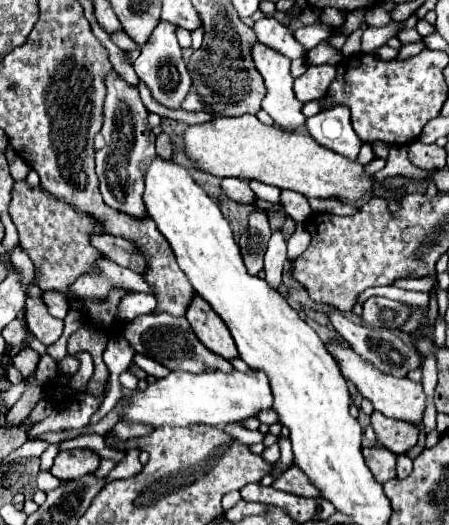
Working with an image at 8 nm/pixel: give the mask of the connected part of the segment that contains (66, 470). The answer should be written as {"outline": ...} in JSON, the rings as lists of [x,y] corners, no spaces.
{"outline":[[[70,449],[60,451],[52,465],[52,475],[58,479],[76,479],[84,477],[98,469],[100,457],[90,449]]]}

